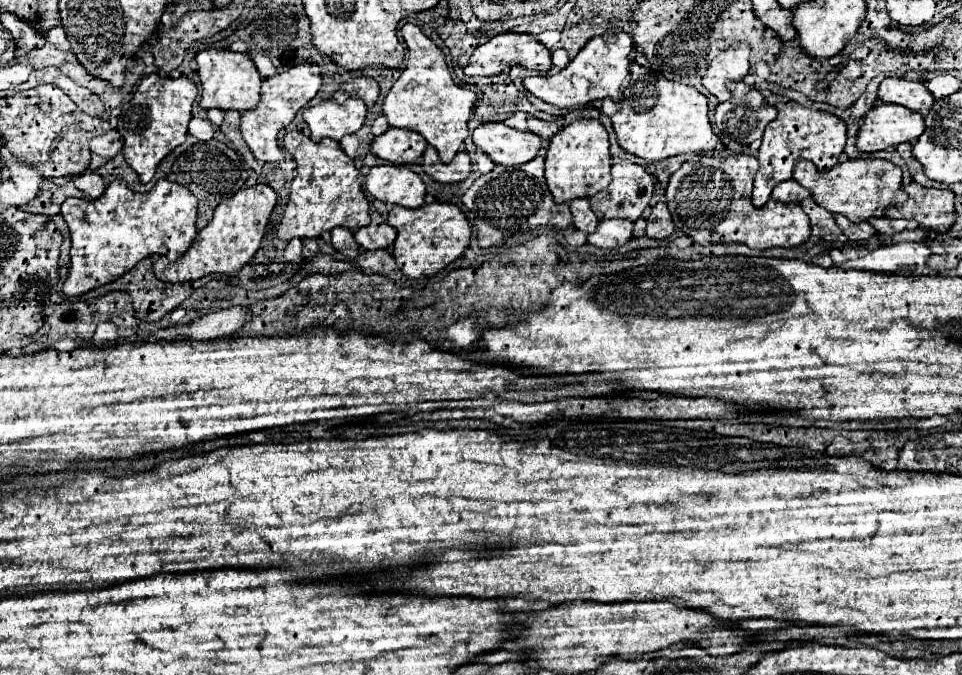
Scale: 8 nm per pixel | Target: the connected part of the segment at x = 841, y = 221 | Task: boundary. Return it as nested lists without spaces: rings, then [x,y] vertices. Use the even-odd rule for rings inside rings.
[[[834,215],[834,219],[836,219],[838,227],[842,229],[842,233],[850,241],[864,241],[864,239],[870,239],[876,233],[876,229],[870,223],[866,223],[866,221],[864,223],[852,223],[850,219],[846,219],[842,215]]]

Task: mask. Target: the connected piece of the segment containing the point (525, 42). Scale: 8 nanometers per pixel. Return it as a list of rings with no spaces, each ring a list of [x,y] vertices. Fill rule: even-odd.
[[[500,33],[500,35],[492,37],[488,43],[476,47],[476,51],[470,57],[468,67],[464,67],[464,73],[470,75],[470,77],[476,77],[476,75],[492,77],[492,75],[502,73],[506,67],[514,67],[514,65],[528,67],[528,69],[534,69],[534,71],[540,71],[540,73],[548,73],[552,69],[550,51],[540,41],[536,41],[532,35],[524,35],[524,33]]]

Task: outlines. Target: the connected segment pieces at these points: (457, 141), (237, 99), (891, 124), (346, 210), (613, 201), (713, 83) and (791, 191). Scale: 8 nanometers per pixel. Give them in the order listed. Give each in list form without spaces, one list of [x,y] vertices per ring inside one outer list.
[[[406,23],[402,27],[402,37],[408,47],[408,67],[386,95],[382,105],[384,115],[388,117],[390,127],[418,131],[438,151],[442,163],[450,163],[468,137],[466,123],[476,103],[476,93],[462,89],[452,81],[444,53],[416,25]]]
[[[204,49],[196,55],[196,63],[198,63],[200,83],[202,83],[202,97],[198,105],[202,109],[248,111],[258,105],[262,77],[258,75],[254,61],[246,53],[234,53],[226,49]]]
[[[882,103],[880,107],[872,107],[864,117],[856,147],[862,153],[874,153],[896,147],[900,143],[910,143],[918,139],[922,131],[924,119],[920,113],[914,113],[906,107]]]
[[[288,131],[284,147],[296,161],[296,177],[290,187],[284,219],[278,225],[278,237],[282,241],[290,241],[294,237],[320,237],[324,231],[332,231],[334,227],[360,229],[370,223],[370,203],[358,183],[360,171],[342,151],[338,141],[322,139],[320,143],[314,143],[302,131]]]
[[[618,161],[612,165],[610,185],[588,201],[600,221],[608,217],[624,217],[636,221],[646,209],[652,193],[654,179],[644,167],[630,161]]]
[[[734,43],[710,61],[708,73],[702,77],[702,85],[722,103],[730,99],[726,81],[742,81],[748,75],[750,47],[746,43]]]
[[[794,179],[778,183],[776,189],[772,191],[772,199],[786,201],[786,203],[800,203],[806,197],[810,197],[810,191],[806,187],[802,187],[800,183],[796,183]]]

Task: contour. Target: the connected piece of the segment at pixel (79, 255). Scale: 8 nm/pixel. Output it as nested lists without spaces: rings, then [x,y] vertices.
[[[116,179],[108,185],[102,197],[94,201],[86,199],[66,199],[62,203],[62,217],[70,227],[72,235],[72,249],[70,249],[70,275],[64,283],[64,293],[68,297],[80,297],[100,285],[106,285],[124,273],[128,273],[138,261],[148,255],[164,255],[170,261],[182,257],[196,237],[196,197],[182,185],[164,179],[158,179],[152,191],[148,193],[134,193],[126,187],[122,179]]]

